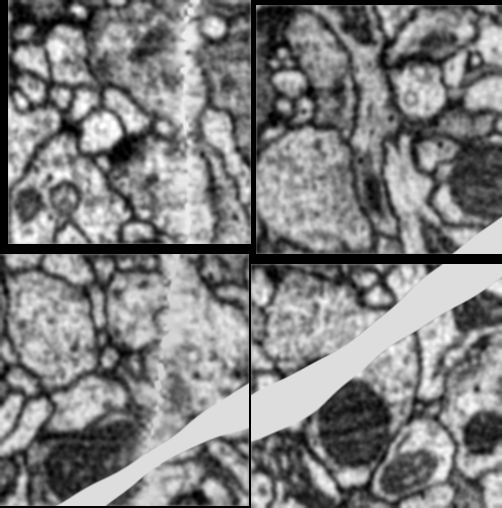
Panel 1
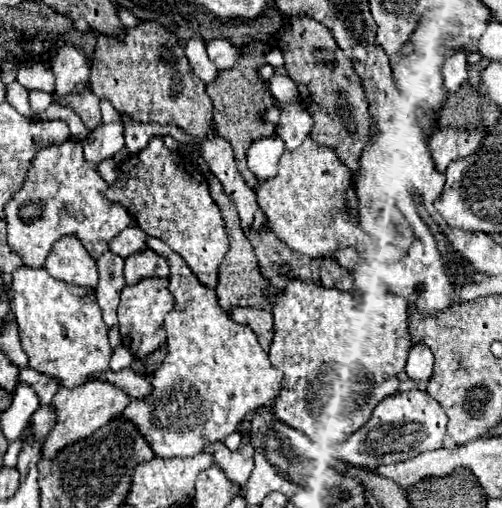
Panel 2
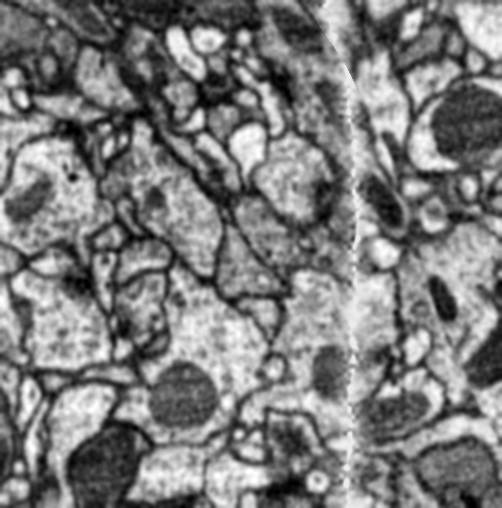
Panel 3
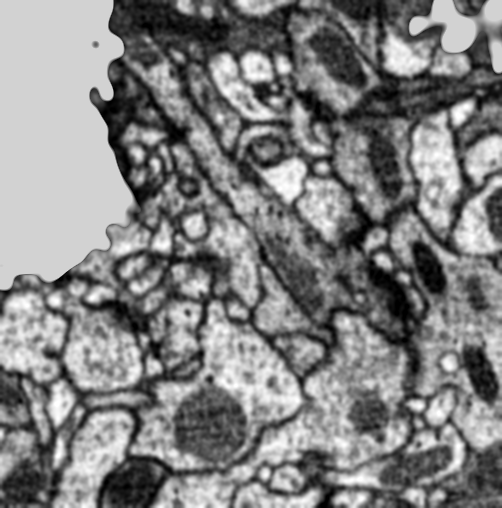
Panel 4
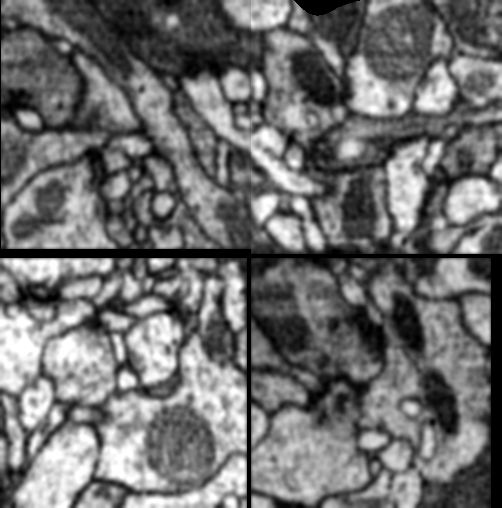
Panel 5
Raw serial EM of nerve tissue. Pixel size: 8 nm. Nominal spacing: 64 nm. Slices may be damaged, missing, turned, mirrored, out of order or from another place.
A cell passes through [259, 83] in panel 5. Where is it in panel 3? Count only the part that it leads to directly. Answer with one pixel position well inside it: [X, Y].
[243, 37]

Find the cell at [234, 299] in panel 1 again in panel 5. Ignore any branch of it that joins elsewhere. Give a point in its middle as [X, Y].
[271, 391]

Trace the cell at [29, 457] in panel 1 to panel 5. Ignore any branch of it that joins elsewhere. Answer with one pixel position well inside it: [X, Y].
[93, 504]

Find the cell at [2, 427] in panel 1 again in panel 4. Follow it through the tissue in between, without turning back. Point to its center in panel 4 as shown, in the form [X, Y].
[63, 395]

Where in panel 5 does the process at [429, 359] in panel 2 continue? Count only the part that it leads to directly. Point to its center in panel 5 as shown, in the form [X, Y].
[398, 457]

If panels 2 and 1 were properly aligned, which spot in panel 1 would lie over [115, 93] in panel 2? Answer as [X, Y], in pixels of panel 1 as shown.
[111, 78]

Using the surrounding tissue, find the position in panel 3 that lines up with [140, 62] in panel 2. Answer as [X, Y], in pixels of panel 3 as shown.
[119, 56]

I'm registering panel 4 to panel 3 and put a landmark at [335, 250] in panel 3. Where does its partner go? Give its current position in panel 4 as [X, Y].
[368, 287]

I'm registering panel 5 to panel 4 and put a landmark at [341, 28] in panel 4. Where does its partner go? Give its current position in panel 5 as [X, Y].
[323, 60]

